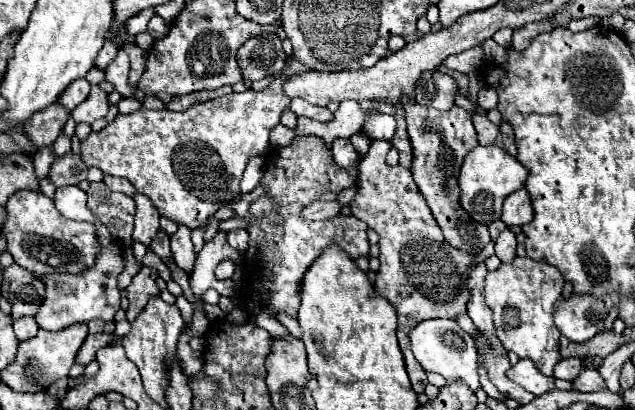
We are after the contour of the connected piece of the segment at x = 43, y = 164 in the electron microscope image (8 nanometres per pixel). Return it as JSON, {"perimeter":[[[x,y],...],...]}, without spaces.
{"perimeter":[[[50,146],[46,148],[40,148],[36,154],[34,154],[34,166],[36,166],[36,174],[40,174],[40,178],[44,178],[48,172],[50,172],[50,166],[52,162],[56,160],[56,154],[52,152]]]}

